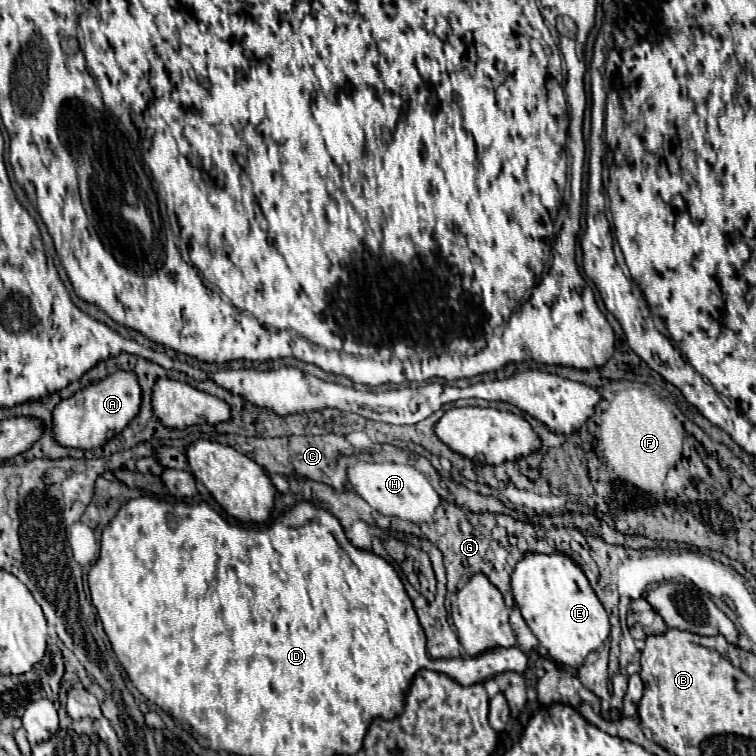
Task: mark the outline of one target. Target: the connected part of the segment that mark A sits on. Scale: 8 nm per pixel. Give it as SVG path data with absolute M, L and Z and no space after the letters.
M117 370L115 374L107 376L105 380L91 384L83 390L79 390L77 394L73 394L67 400L61 400L55 410L53 410L53 438L59 446L65 448L79 448L79 450L91 450L97 446L107 444L113 436L121 434L121 430L135 418L137 410L141 404L141 386L137 386L137 378L133 378L133 374L125 372L125 370Z

